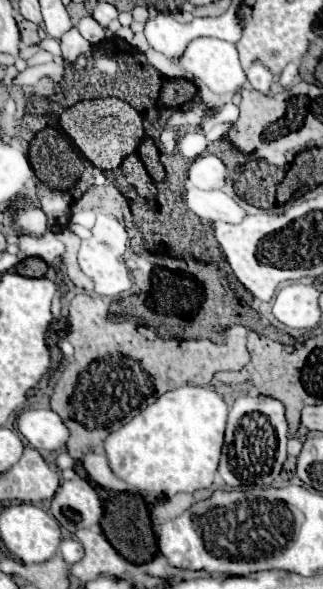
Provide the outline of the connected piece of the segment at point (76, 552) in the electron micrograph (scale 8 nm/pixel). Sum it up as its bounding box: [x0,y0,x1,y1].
[59,539,83,563]

